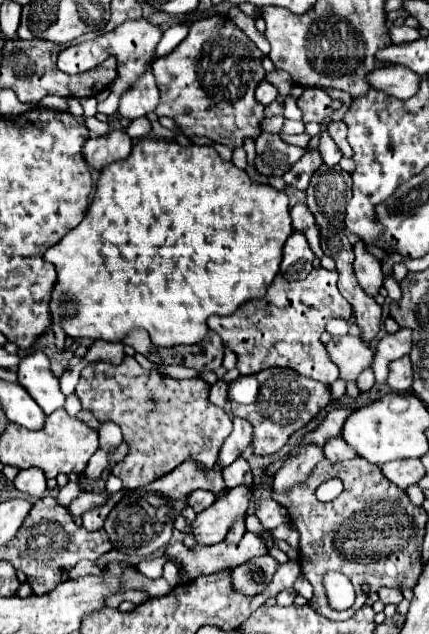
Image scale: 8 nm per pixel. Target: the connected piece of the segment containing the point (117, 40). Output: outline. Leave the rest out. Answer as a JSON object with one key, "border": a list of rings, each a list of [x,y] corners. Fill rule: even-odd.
{"border":[[[140,18],[140,20],[126,20],[126,22],[120,24],[114,32],[104,34],[104,36],[106,36],[106,50],[110,50],[112,56],[116,56],[116,60],[118,60],[118,80],[116,80],[116,84],[112,84],[112,94],[110,94],[104,102],[98,102],[98,112],[106,114],[106,116],[112,116],[112,114],[118,110],[120,94],[122,94],[124,90],[128,90],[128,86],[130,86],[140,74],[144,74],[146,64],[152,60],[152,54],[154,54],[156,44],[158,44],[160,38],[162,38],[162,30],[160,30],[160,26],[148,22],[146,18]]]}

